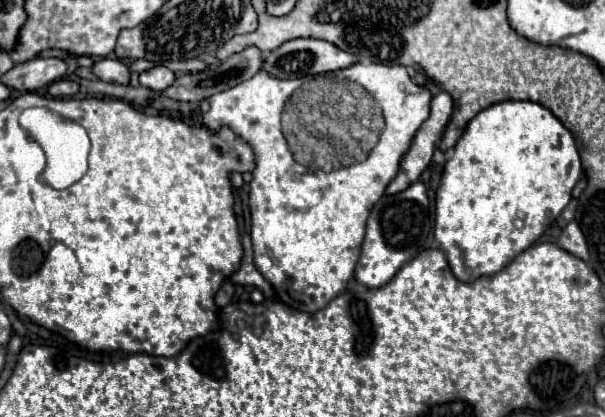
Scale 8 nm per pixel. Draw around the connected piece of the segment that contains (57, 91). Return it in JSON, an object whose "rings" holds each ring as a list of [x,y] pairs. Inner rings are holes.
{"rings":[[[58,79],[54,83],[50,83],[48,93],[52,97],[74,97],[78,93],[78,83],[76,81],[68,81],[68,79]]]}

